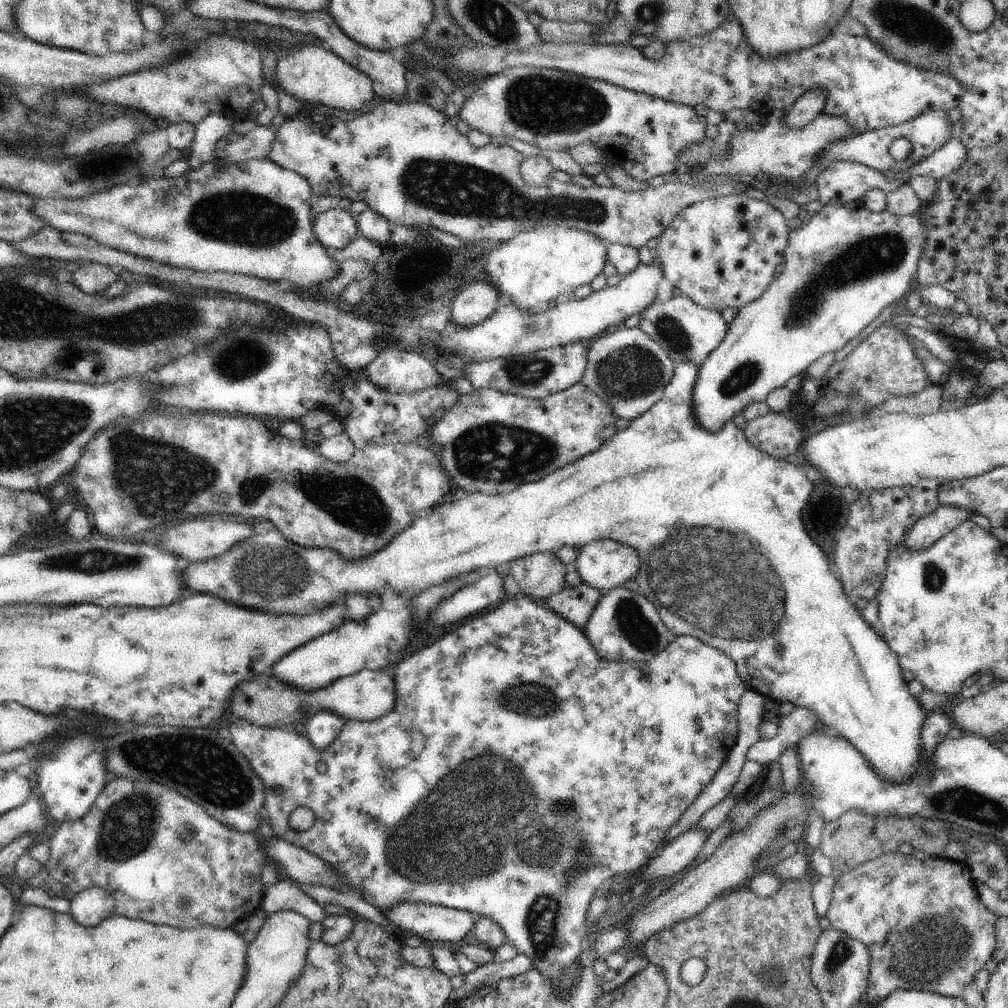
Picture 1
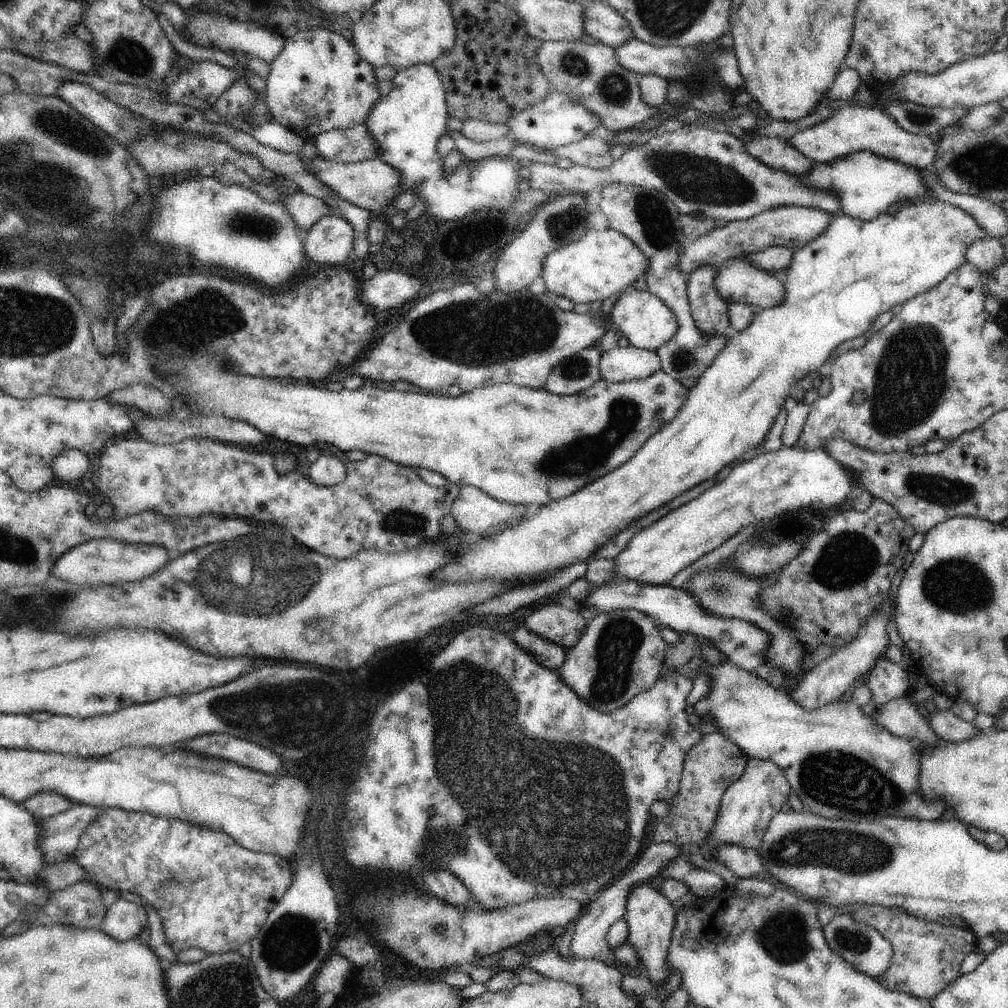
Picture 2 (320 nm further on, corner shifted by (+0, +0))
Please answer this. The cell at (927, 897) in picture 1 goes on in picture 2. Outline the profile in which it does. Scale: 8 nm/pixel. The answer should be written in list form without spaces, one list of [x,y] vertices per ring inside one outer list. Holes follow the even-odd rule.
[[[878,906],[864,910],[847,908],[844,911],[850,912],[858,922],[873,926],[892,943],[893,957],[890,966],[882,975],[881,983],[892,992],[904,993],[925,1002],[931,1001],[960,976],[962,961],[970,952],[976,950],[979,944],[970,930],[960,930],[956,926],[942,924],[926,924],[908,916],[900,908]]]

